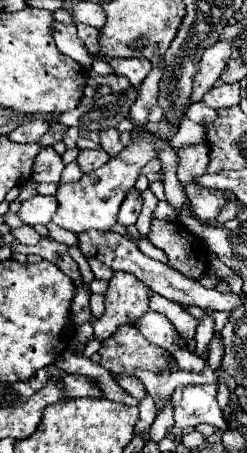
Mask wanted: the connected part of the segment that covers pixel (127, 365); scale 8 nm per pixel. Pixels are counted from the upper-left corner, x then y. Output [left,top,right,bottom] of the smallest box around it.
[100,327,178,373]

